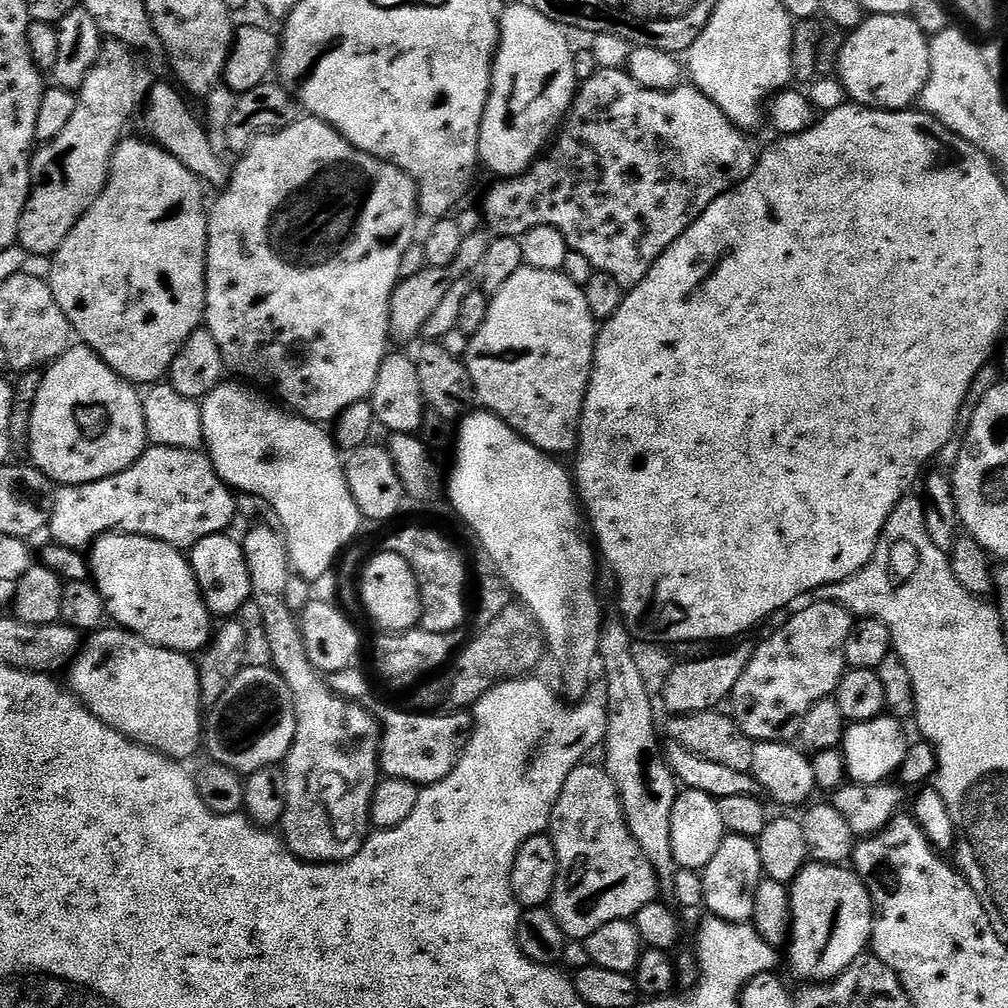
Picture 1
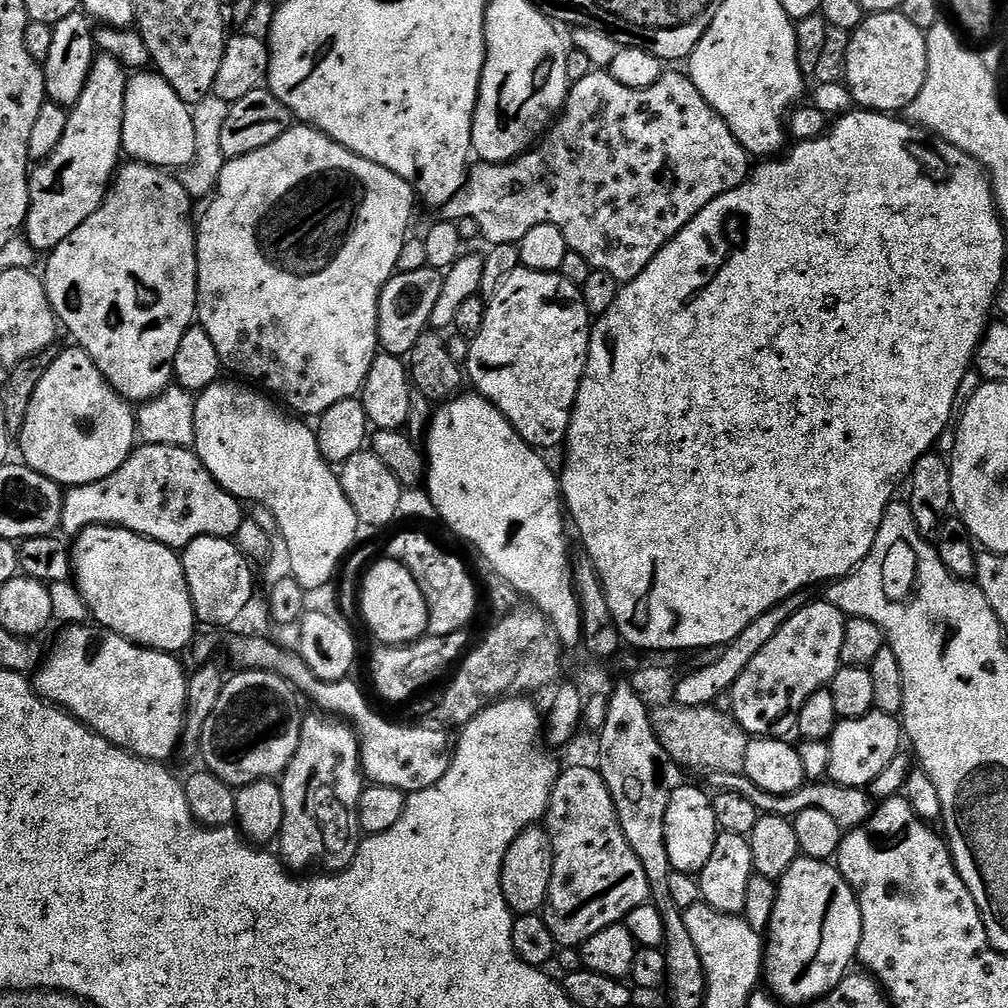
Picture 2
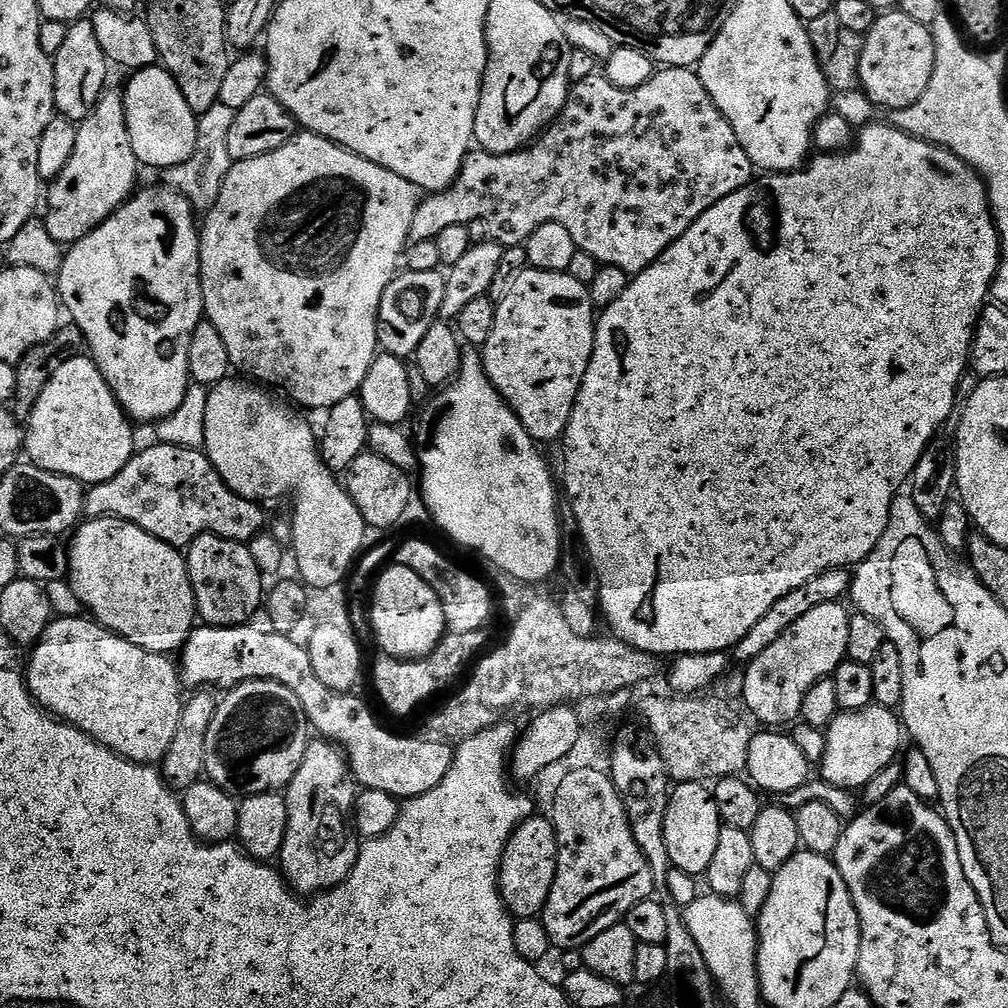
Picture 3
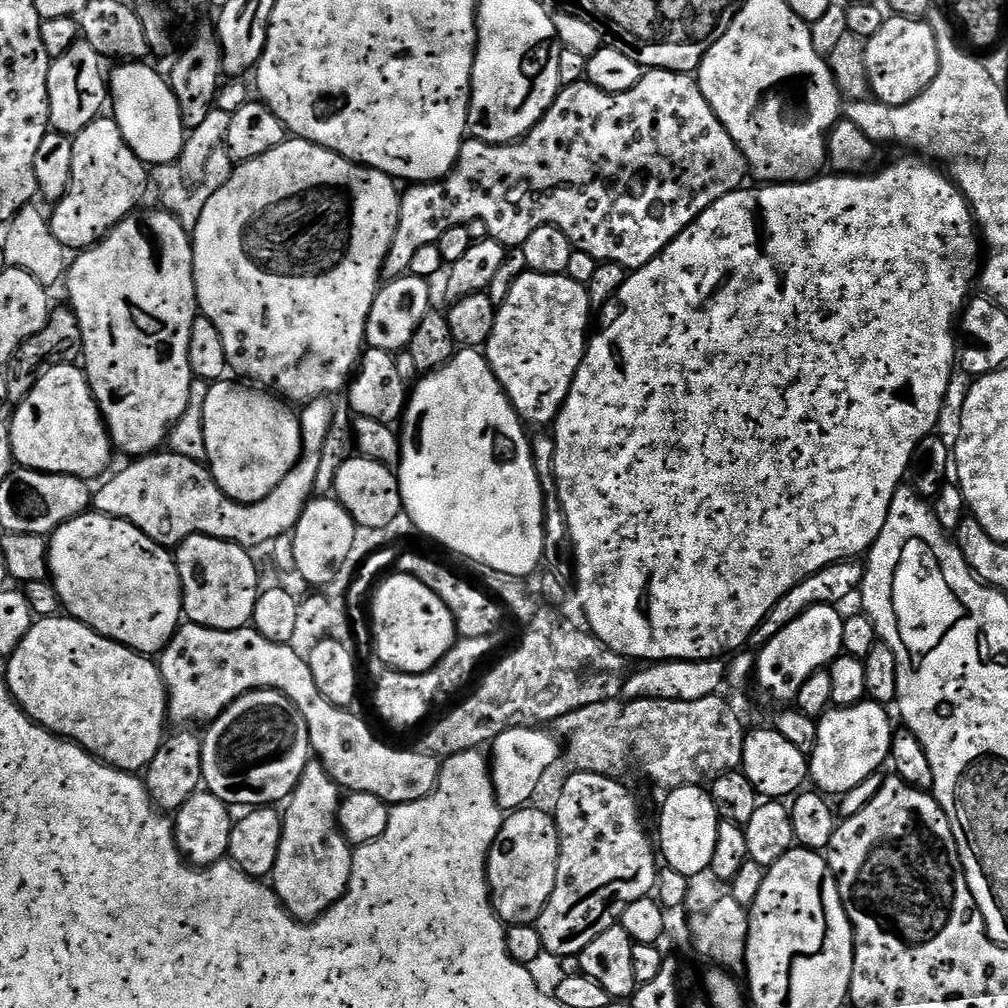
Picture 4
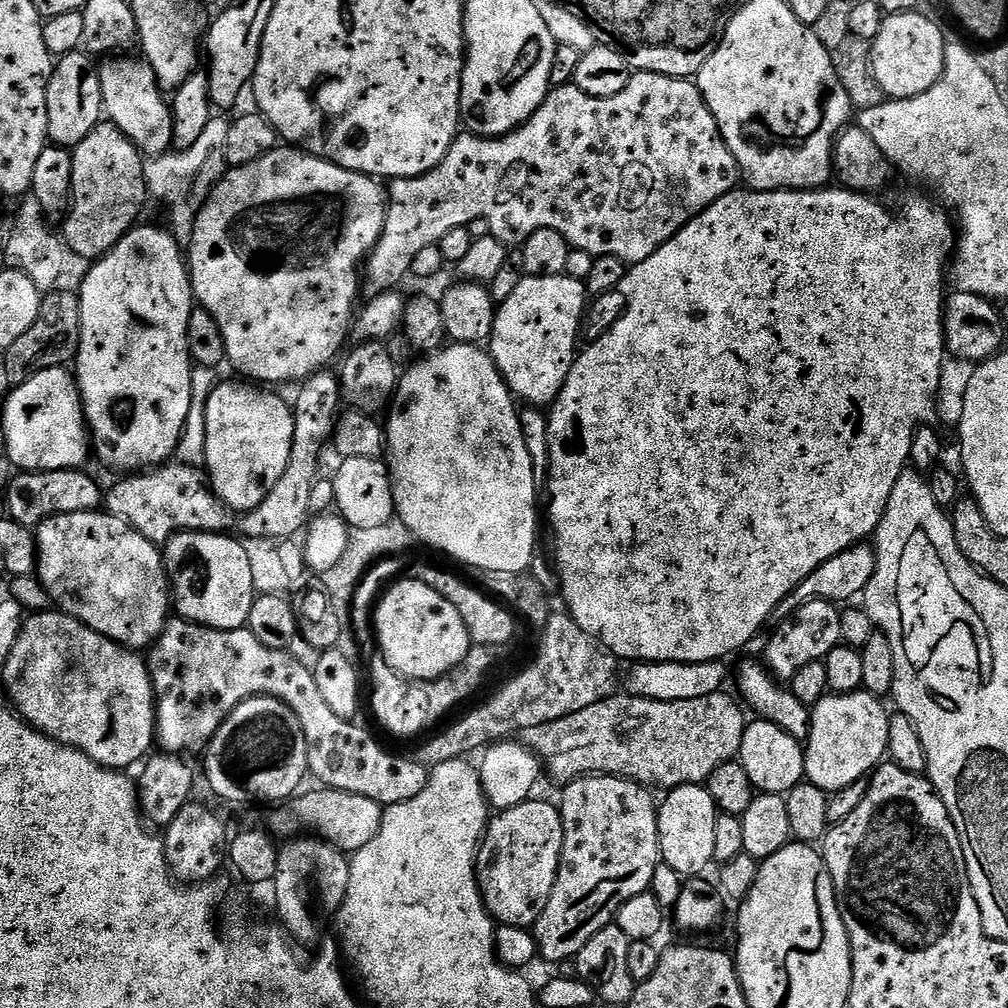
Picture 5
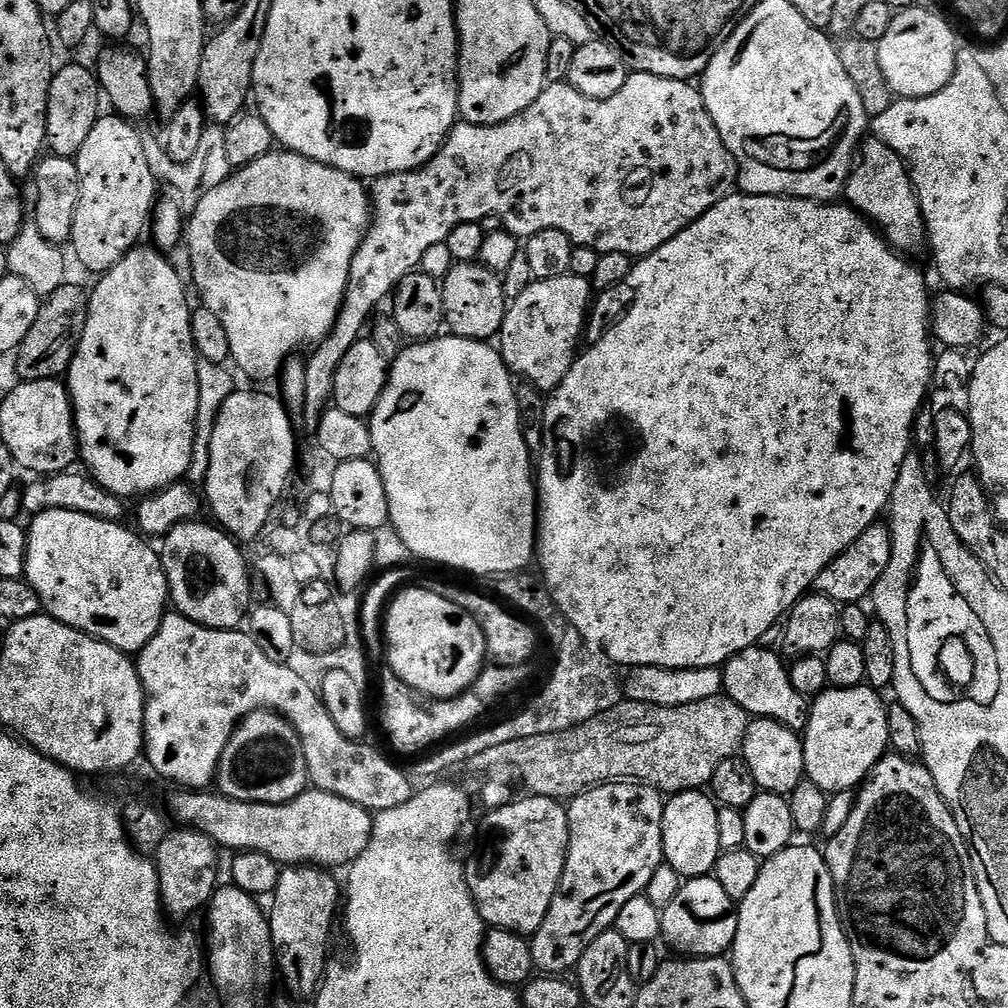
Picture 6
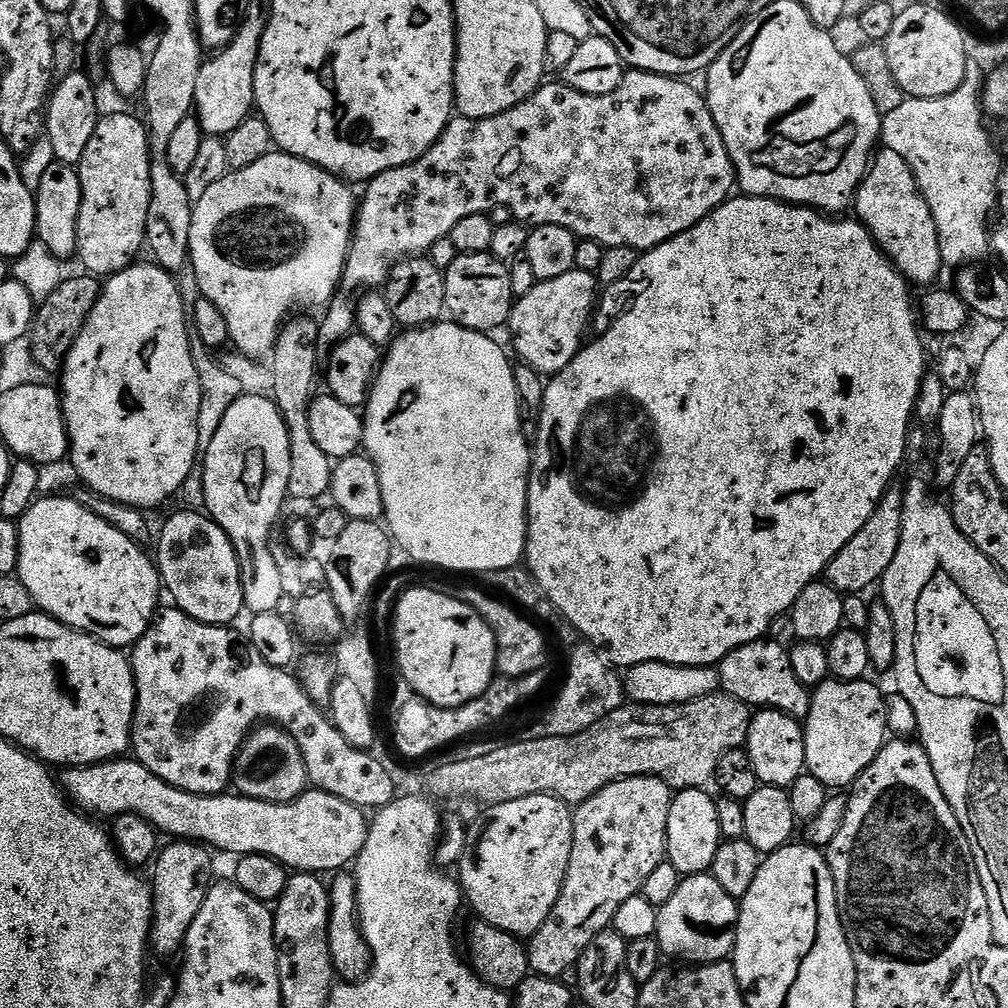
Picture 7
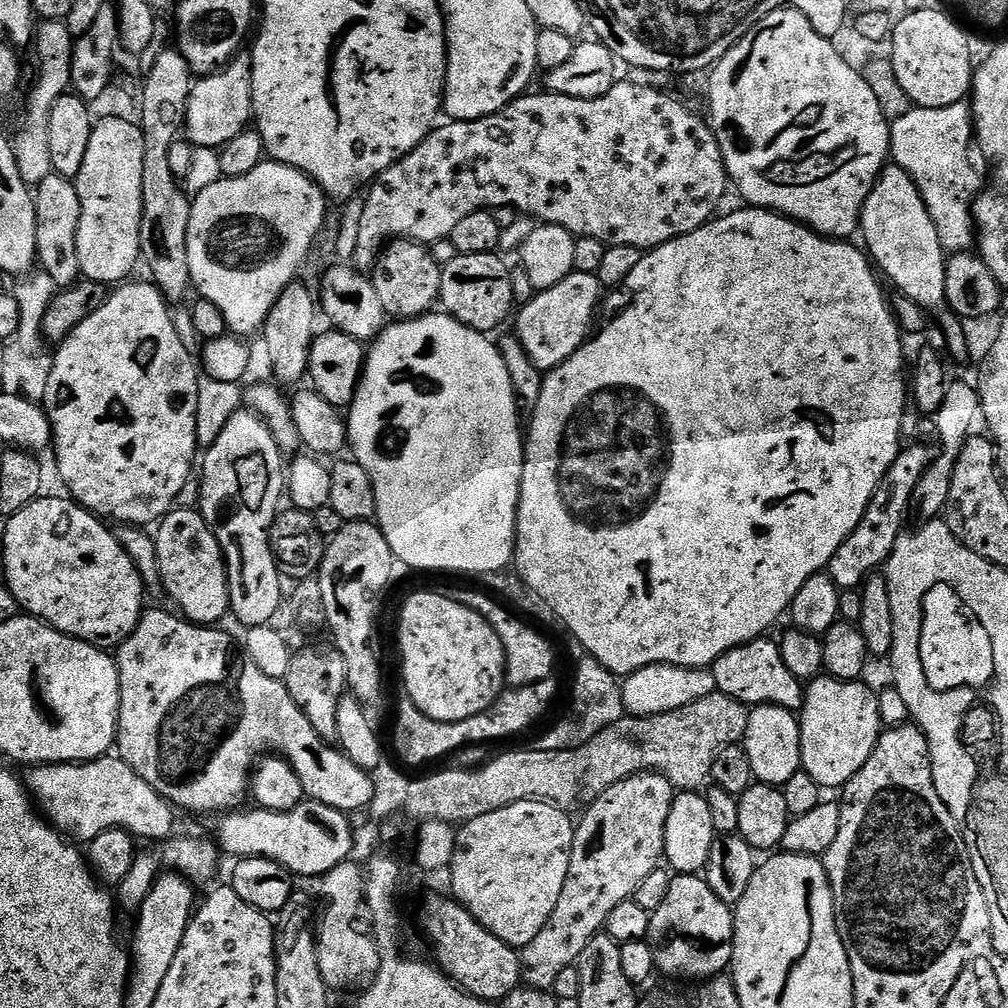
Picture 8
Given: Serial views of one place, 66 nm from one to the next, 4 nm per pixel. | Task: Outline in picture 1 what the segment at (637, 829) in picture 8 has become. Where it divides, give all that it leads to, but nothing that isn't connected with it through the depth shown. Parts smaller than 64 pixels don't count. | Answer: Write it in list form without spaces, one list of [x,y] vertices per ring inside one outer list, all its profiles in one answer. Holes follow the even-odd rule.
[[[585,762],[575,768],[564,783],[562,794],[556,799],[554,813],[554,840],[557,845],[576,844],[572,852],[576,855],[576,865],[572,868],[572,908],[559,913],[558,919],[569,937],[586,938],[594,930],[610,922],[632,920],[646,906],[657,903],[662,884],[652,868],[648,856],[643,852],[634,834],[628,828],[624,815],[623,802],[620,800],[616,783],[608,776],[603,767],[591,768]]]

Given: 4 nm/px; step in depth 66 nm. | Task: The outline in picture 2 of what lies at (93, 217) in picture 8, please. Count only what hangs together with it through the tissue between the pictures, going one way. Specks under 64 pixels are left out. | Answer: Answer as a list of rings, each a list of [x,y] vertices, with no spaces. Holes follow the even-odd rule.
[[[109,54],[99,55],[92,65],[92,73],[88,76],[88,85],[82,98],[75,101],[74,107],[68,112],[68,126],[64,131],[62,142],[55,151],[45,155],[40,165],[37,163],[30,172],[32,197],[26,225],[26,240],[36,249],[37,253],[47,254],[59,246],[86,218],[90,218],[107,200],[109,191],[121,167],[123,144],[123,120],[126,110],[126,98],[129,84],[129,73]]]

